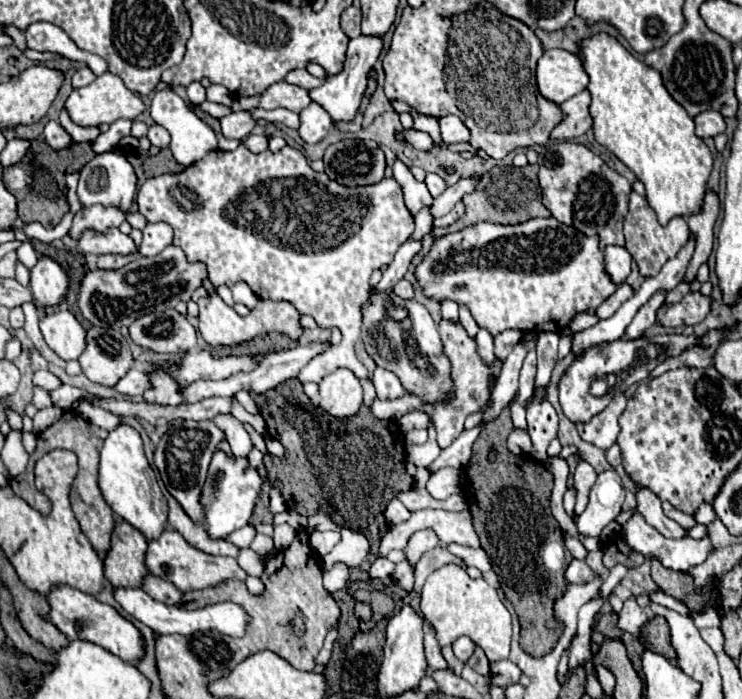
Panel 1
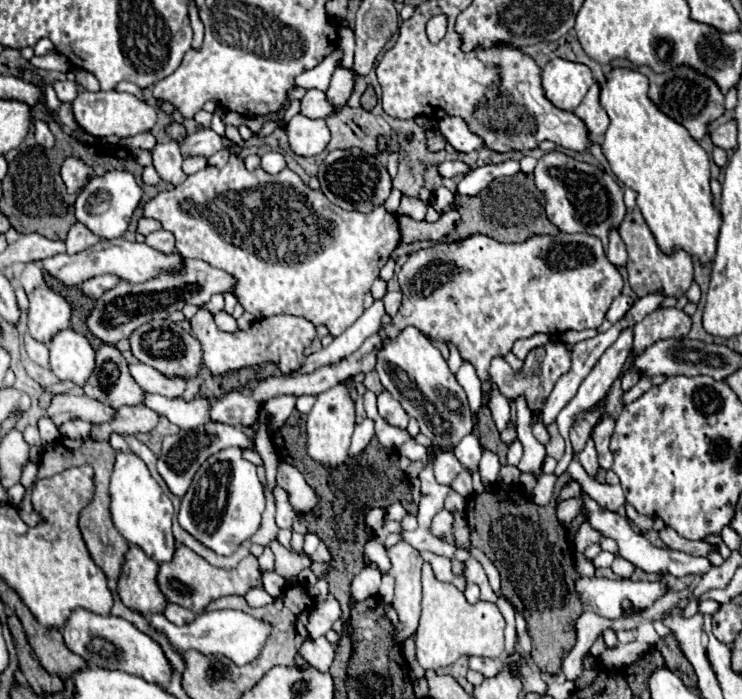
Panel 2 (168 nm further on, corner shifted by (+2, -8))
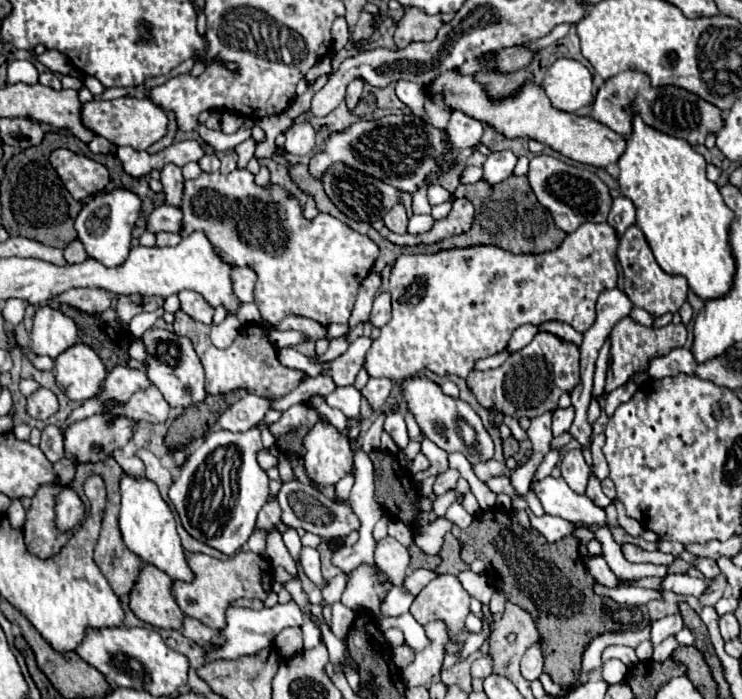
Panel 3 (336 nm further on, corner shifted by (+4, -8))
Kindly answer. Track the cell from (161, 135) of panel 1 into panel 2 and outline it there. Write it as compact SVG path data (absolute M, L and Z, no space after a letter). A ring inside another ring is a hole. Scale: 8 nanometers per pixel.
M164 142L164 144L156 144L154 152L154 168L160 174L160 178L164 182L170 182L174 186L182 184L186 180L186 174L182 172L182 154L178 150L176 142Z

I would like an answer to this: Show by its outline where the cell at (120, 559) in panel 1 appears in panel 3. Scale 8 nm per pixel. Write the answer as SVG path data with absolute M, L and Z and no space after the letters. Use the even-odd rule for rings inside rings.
M144 564L130 590L130 610L140 620L166 630L178 630L178 620L182 620L182 610L172 598L172 578L166 572Z

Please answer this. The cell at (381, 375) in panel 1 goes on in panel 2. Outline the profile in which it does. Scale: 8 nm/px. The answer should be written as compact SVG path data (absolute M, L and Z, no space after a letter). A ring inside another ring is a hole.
M386 390L378 396L378 410L380 410L380 416L382 416L390 426L396 426L396 428L406 430L406 426L408 426L408 414L406 414L404 408L400 406L400 402L394 400Z

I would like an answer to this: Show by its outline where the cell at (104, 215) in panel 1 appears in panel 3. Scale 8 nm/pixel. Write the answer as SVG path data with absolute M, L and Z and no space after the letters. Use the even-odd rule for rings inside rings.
M72 240L68 246L66 246L66 250L64 250L64 258L66 258L66 262L82 262L82 260L86 260L88 258L88 254L86 254L86 250L84 250L84 244L80 242L80 240Z

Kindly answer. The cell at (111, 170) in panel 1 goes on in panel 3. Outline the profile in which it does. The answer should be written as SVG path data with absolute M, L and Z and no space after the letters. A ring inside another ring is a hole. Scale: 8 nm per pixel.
M114 188L92 196L82 206L80 214L76 216L76 232L90 258L102 260L102 264L106 266L118 266L130 252L132 240L130 234L138 216L140 216L140 198L126 188Z

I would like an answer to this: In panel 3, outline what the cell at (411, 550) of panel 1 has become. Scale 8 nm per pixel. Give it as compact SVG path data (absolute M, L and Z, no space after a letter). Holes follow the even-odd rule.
M388 536L376 544L374 558L378 568L388 576L388 580L394 586L404 588L404 578L408 574L408 564L410 564L408 550L398 540Z

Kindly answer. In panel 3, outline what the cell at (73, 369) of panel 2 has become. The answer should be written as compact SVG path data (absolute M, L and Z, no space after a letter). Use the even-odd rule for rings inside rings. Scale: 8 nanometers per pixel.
M82 342L72 344L54 360L56 384L66 392L70 400L82 402L94 398L104 376L106 368L102 360L90 346Z

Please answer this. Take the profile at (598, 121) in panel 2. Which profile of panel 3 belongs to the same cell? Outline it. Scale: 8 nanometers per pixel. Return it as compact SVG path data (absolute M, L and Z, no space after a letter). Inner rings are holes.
M626 70L626 72L620 72L618 76L604 80L592 102L590 118L594 118L596 122L608 126L610 130L614 130L618 134L626 134L626 132L630 132L630 112L624 112L624 104L628 104L630 100L634 100L634 108L638 108L638 112L644 116L646 124L652 124L666 134L684 138L692 146L704 144L708 132L718 132L718 128L722 126L722 112L718 106L714 106L714 104L702 100L698 94L688 92L678 86L654 88L650 84L650 76L640 70Z

